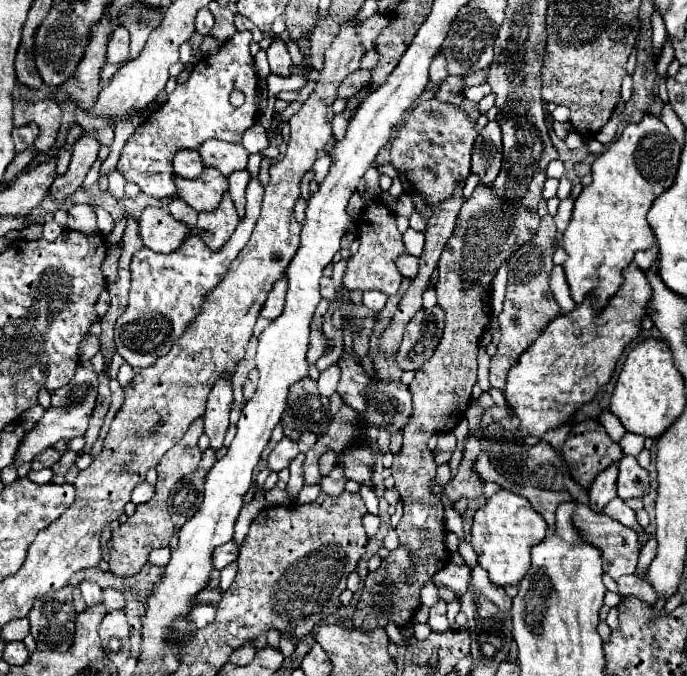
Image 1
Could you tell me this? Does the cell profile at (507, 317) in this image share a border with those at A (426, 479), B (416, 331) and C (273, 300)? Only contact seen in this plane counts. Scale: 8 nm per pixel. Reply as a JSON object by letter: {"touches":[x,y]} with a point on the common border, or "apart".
{"A":{"touches":[528,239]},"B":"apart","C":"apart"}

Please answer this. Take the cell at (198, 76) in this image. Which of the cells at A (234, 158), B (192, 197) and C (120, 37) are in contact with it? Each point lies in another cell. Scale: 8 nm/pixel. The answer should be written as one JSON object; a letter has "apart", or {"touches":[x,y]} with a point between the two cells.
{"A":{"touches":[218,138]},"B":{"touches":[175,185]},"C":"apart"}

